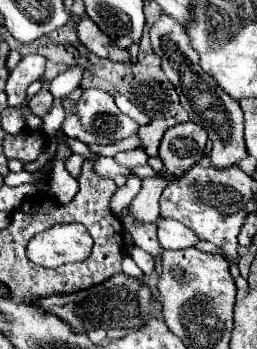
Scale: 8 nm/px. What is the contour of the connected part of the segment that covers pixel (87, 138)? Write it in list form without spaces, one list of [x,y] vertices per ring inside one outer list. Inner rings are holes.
[[[67,112],[67,114],[65,114],[65,120],[63,120],[61,130],[63,130],[69,138],[77,138],[77,140],[81,140],[81,142],[85,142],[85,144],[107,145],[115,142],[114,140],[103,138],[103,136],[93,136],[91,132],[87,132],[87,130],[83,128],[81,120],[77,120],[77,114],[73,114],[73,112]]]

